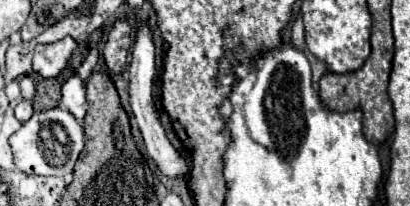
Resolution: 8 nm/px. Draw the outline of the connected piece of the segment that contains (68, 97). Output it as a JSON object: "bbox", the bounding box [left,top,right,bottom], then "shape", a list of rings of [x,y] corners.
{"bbox":[59,75,87,123],"shape":[[[75,75],[67,79],[67,83],[61,87],[61,93],[63,97],[59,101],[59,107],[67,109],[79,123],[83,123],[83,117],[87,113],[87,97],[81,79]]]}

